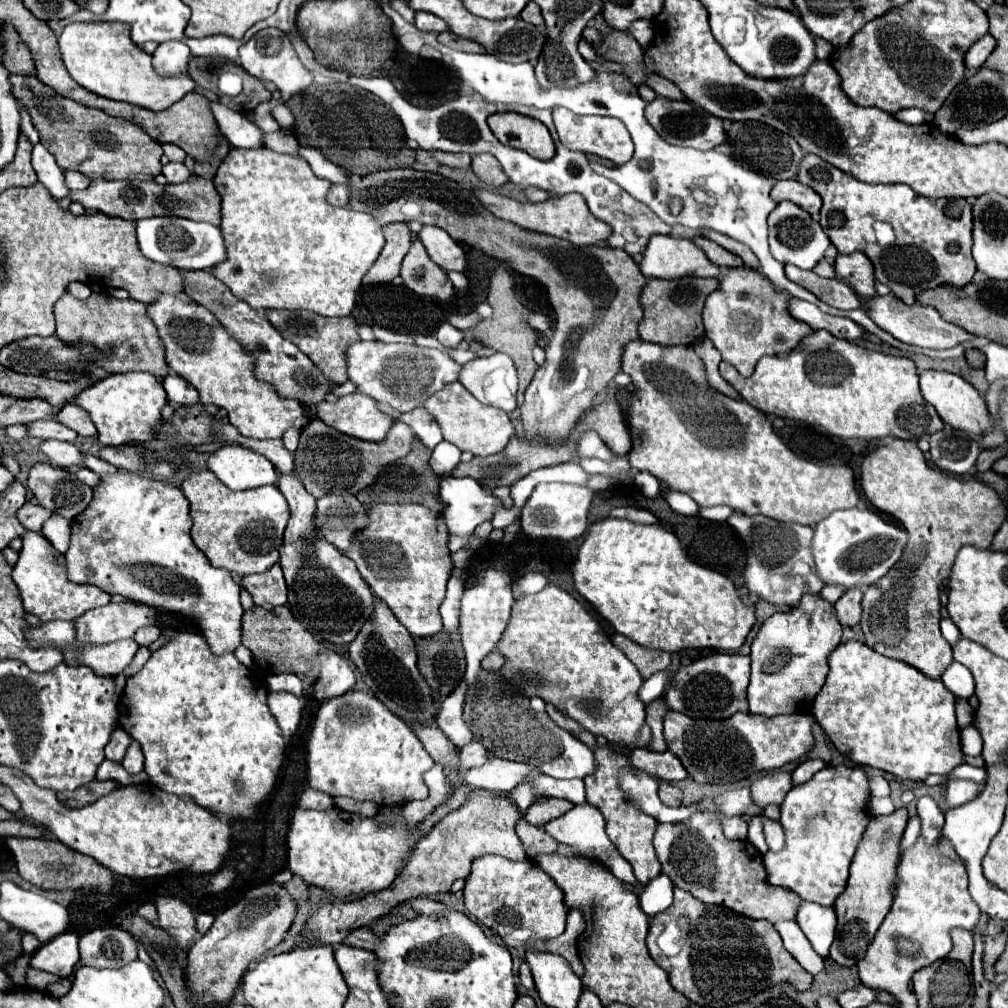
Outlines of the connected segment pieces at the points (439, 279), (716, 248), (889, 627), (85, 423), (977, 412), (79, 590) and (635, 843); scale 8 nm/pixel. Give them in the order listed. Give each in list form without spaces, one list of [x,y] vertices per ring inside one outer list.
[[[419,239],[413,241],[409,253],[403,259],[401,277],[403,283],[417,295],[449,299],[455,293],[455,287],[451,285],[447,273],[429,259]]]
[[[697,237],[697,239],[693,239],[705,253],[707,253],[707,257],[709,257],[709,261],[713,261],[715,265],[725,265],[725,267],[745,267],[743,265],[743,261],[737,257],[737,255],[733,255],[733,253],[729,253],[727,249],[723,249],[721,245],[717,245],[717,243],[713,243],[711,239],[705,239],[705,237]]]
[[[893,439],[889,445],[879,447],[863,461],[861,489],[879,511],[891,515],[909,531],[909,543],[907,553],[903,553],[903,561],[899,561],[899,565],[895,565],[891,573],[881,577],[863,593],[861,629],[865,633],[865,643],[885,657],[905,661],[913,667],[919,667],[919,671],[927,673],[929,677],[939,679],[953,661],[951,645],[939,631],[941,585],[949,577],[955,555],[963,545],[975,545],[977,549],[987,549],[991,545],[993,535],[1001,527],[1001,521],[1005,521],[1007,517],[1007,509],[993,489],[977,481],[961,481],[957,477],[949,477],[929,467],[923,457],[923,451],[917,447],[917,441],[903,439]]]
[[[75,403],[63,405],[61,411],[57,413],[57,419],[59,419],[59,423],[67,425],[69,429],[73,429],[79,437],[93,437],[93,435],[97,435],[97,429],[95,429],[93,421]]]
[[[923,371],[919,377],[921,377],[921,391],[925,401],[931,403],[937,409],[939,417],[953,429],[961,429],[973,435],[983,435],[993,425],[985,399],[963,377],[947,373],[947,371]]]
[[[41,533],[23,535],[23,549],[19,553],[19,561],[13,565],[13,581],[21,591],[25,611],[37,615],[41,621],[67,619],[73,621],[89,609],[101,607],[109,603],[109,595],[95,585],[75,585],[67,579],[65,557],[59,553]]]
[[[595,745],[593,755],[595,755],[597,767],[591,775],[585,777],[587,803],[601,809],[601,813],[605,817],[605,829],[607,829],[609,839],[619,849],[619,853],[631,863],[635,877],[639,879],[639,885],[645,887],[649,879],[653,879],[661,873],[661,863],[657,861],[655,849],[653,849],[653,835],[657,831],[657,821],[653,817],[645,815],[635,803],[631,803],[619,785],[619,771],[629,767],[629,755],[623,751],[615,751],[615,747],[611,747],[611,745]]]

